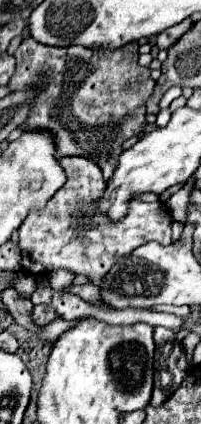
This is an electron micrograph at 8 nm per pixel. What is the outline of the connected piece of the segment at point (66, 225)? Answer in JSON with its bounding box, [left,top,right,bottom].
[19,156,173,286]

